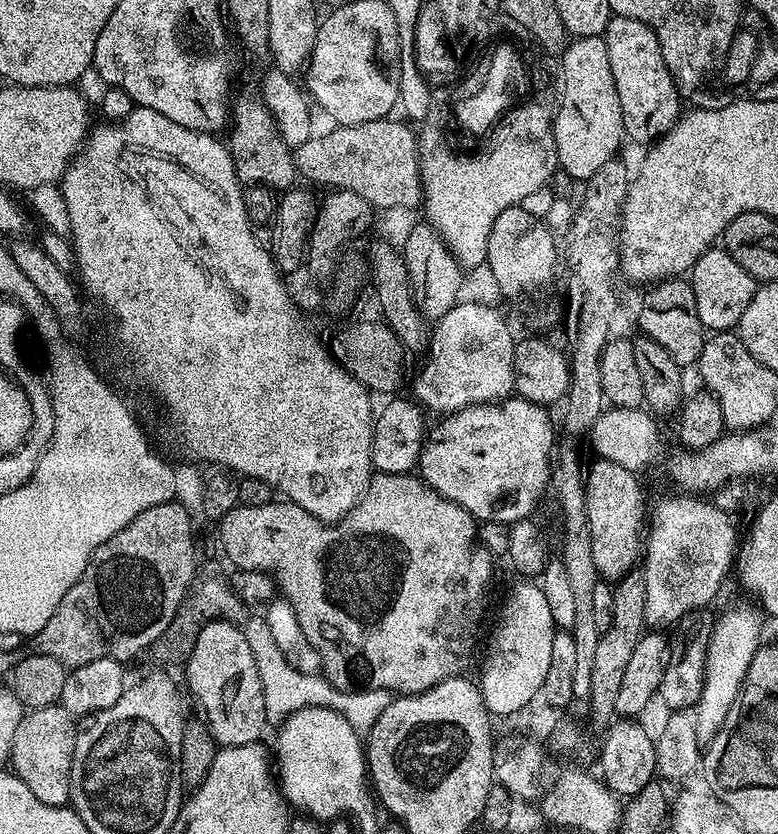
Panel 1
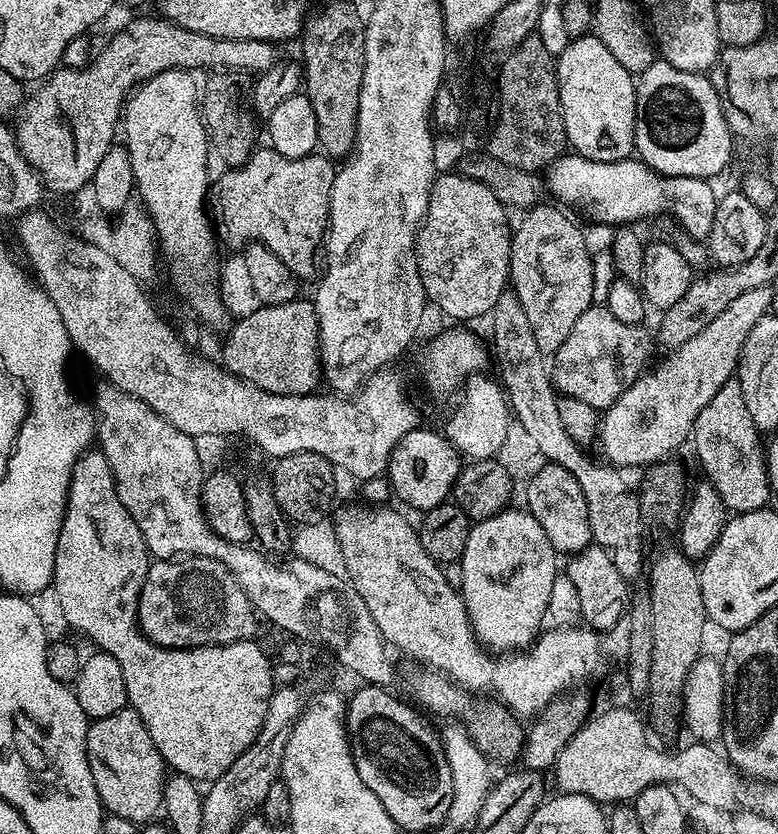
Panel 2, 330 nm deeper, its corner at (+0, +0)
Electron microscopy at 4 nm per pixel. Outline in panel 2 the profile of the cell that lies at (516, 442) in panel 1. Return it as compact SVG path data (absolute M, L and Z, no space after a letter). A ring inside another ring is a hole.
M418 426L394 446L388 459L388 483L392 485L395 499L417 508L420 514L429 512L434 506L445 503L452 495L452 487L462 467L462 457L449 440L439 431L431 432Z

